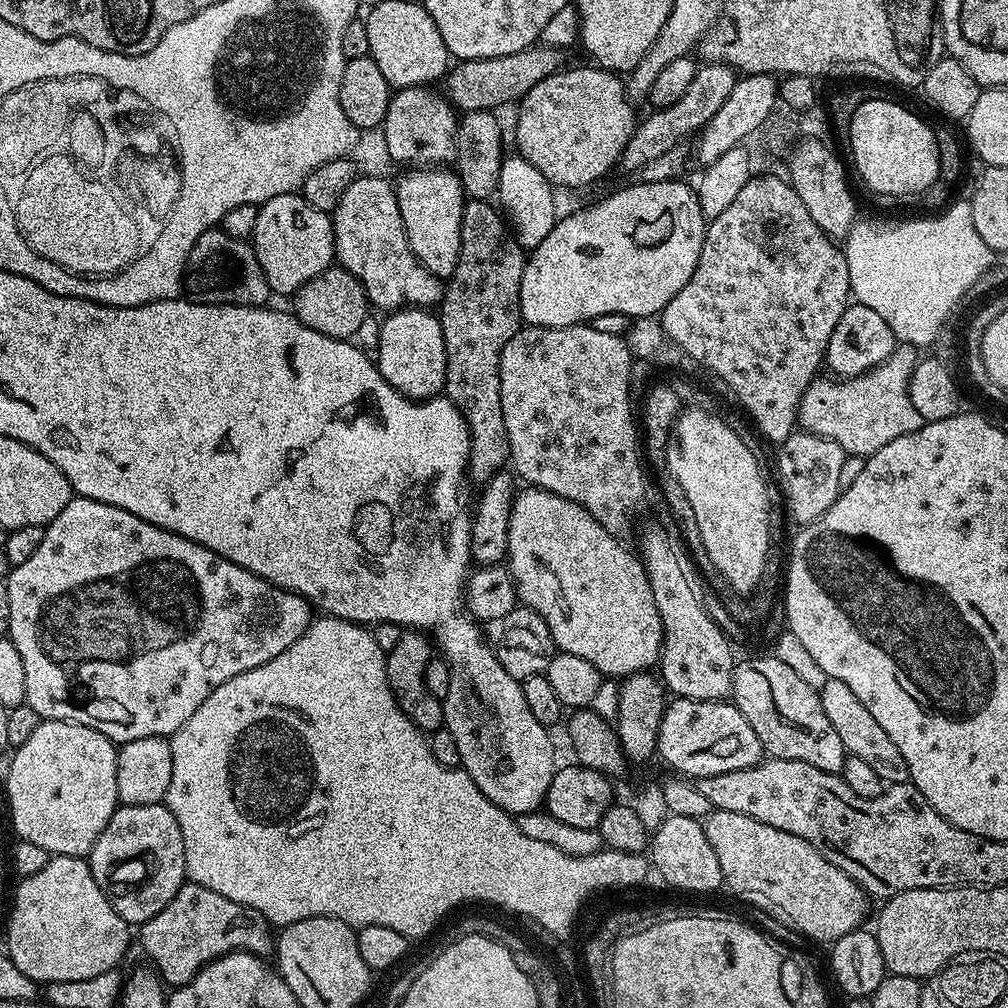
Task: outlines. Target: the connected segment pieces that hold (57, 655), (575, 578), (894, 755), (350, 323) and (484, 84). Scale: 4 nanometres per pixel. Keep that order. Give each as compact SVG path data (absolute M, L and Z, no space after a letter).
M73 495L72 501L66 506L66 510L62 510L62 514L58 514L58 518L54 518L46 525L44 528L44 537L42 538L42 546L38 546L38 551L28 561L13 567L12 571L8 573L6 583L8 593L10 594L10 626L8 627L8 636L14 642L14 646L18 646L18 654L22 654L22 667L26 669L26 702L30 706L34 706L34 710L38 710L38 714L44 720L68 720L72 724L90 726L117 745L134 742L134 738L150 738L151 736L172 737L186 722L186 718L190 718L190 714L194 714L194 710L198 710L198 706L202 706L202 702L206 702L206 698L210 698L210 694L214 690L218 690L218 686L222 686L222 682L230 682L230 678L234 678L246 670L254 670L258 666L262 666L266 662L270 662L270 658L278 658L278 654L282 654L282 650L294 646L294 642L298 642L298 638L302 638L302 634L312 625L314 619L314 609L308 603L305 596L300 596L297 592L291 592L285 588L274 586L270 582L266 582L258 574L254 574L250 570L242 570L242 566L238 566L234 562L230 562L226 558L214 554L214 550L210 550L198 542L190 542L170 530L162 530L158 526L154 526L150 522L146 522L142 518L130 514L125 508L110 506L106 502L98 502L97 500L77 495Z
M524 486L512 498L506 567L516 586L519 603L533 608L550 626L552 641L559 651L586 658L604 678L623 678L655 669L664 641L662 618L658 618L644 561L635 551L627 552L620 544L623 543L611 536L586 509L558 494Z
M828 680L826 686L819 688L822 711L826 718L834 725L834 730L838 738L842 738L842 746L847 755L854 758L862 758L878 773L878 778L884 780L885 785L902 784L908 780L908 767L906 758L898 751L898 746L894 746L894 741L874 722L874 717L870 715L870 710L858 702L857 696L851 692L850 686L846 682Z
M339 266L327 268L318 274L318 278L310 278L310 282L303 284L291 297L290 303L291 311L310 330L318 330L318 334L326 334L335 340L351 341L370 313L368 295L362 282Z
M533 46L518 50L518 54L506 54L502 58L474 58L462 60L451 65L450 71L443 77L443 91L452 107L465 112L490 112L500 110L503 104L515 105L524 99L524 95L542 78L554 74L565 63L565 53L558 48Z

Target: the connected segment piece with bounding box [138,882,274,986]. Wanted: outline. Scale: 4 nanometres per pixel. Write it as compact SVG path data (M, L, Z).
M185 882L174 894L174 898L145 924L139 925L140 944L149 956L151 967L155 969L161 980L168 986L179 986L190 982L196 972L205 968L211 960L224 956L228 952L249 952L261 958L267 957L274 948L274 932L268 920L258 910L242 906L238 902L230 902L222 894L214 894L214 890L206 890L206 886Z

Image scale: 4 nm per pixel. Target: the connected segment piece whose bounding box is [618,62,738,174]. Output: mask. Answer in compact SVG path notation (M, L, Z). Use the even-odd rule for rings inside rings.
M704 62L697 67L694 74L694 82L686 86L686 94L674 102L674 106L669 108L658 108L649 111L649 116L639 121L635 134L626 144L626 150L620 155L618 165L619 171L636 174L640 168L654 162L656 158L662 157L667 151L681 147L688 135L699 133L718 110L722 110L722 102L730 98L730 90L734 90L738 79L736 69L728 64L717 64L715 62Z

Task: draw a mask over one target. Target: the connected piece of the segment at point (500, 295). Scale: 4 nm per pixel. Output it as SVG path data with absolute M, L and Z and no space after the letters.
M468 200L462 214L458 266L454 266L454 274L448 277L444 284L444 299L438 305L438 315L446 346L446 382L443 395L459 410L468 427L470 454L466 476L469 481L473 480L476 486L484 485L510 460L510 438L506 434L506 418L502 418L500 359L506 342L510 342L512 335L522 327L520 291L525 263L526 250L512 235L497 205L488 200Z

